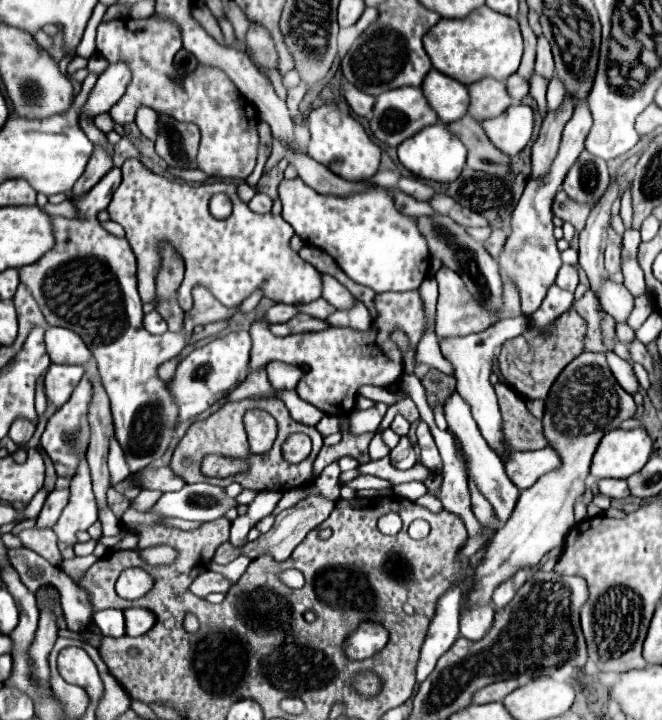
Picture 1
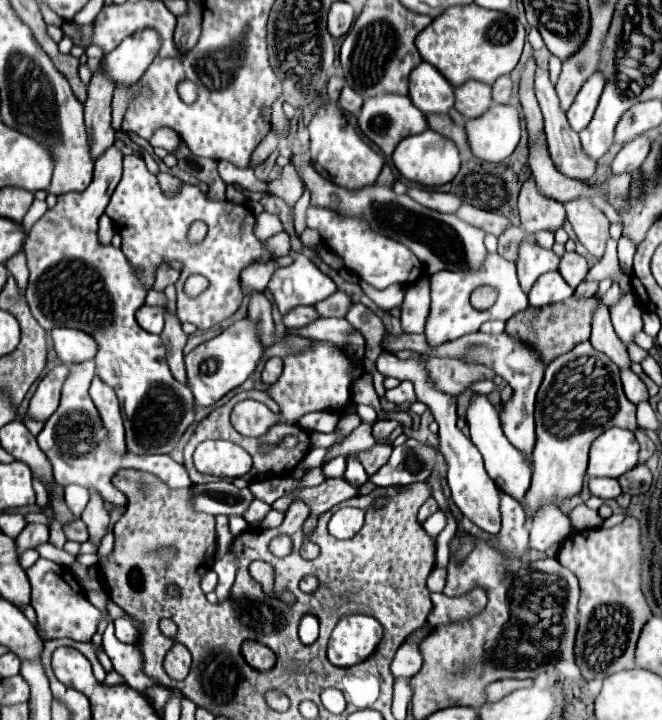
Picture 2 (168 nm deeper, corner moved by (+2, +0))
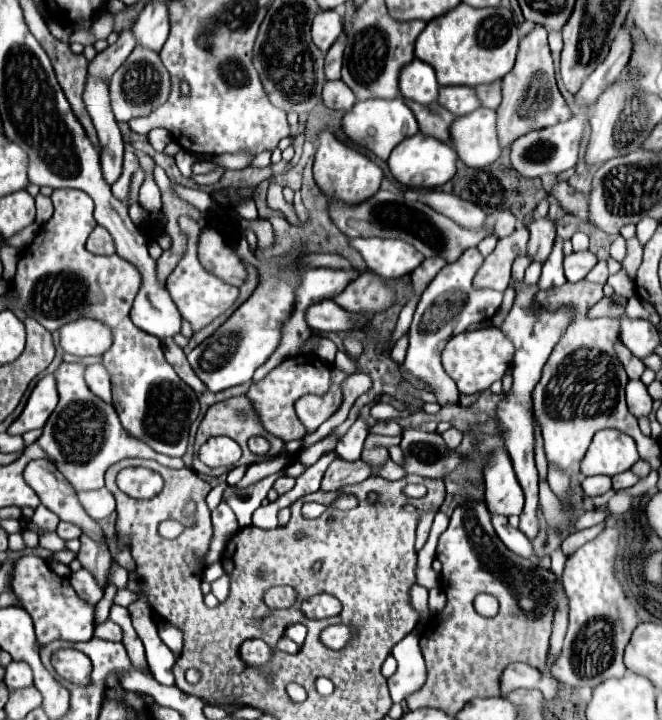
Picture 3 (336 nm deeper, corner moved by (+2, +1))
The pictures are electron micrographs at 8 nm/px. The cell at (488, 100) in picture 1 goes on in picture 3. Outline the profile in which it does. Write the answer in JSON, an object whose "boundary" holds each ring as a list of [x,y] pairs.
{"boundary":[[[440,87],[438,103],[448,107],[454,115],[468,115],[480,107],[480,99],[474,87]]]}

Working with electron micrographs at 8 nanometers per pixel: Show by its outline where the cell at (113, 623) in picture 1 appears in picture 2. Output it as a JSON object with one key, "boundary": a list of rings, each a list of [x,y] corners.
{"boundary":[[[40,558],[36,564],[32,564],[26,570],[26,576],[30,580],[30,588],[32,588],[30,604],[36,608],[38,634],[42,636],[42,640],[72,638],[76,642],[90,642],[98,622],[102,620],[102,612],[88,602],[82,586],[78,586],[70,570],[56,562]]]}

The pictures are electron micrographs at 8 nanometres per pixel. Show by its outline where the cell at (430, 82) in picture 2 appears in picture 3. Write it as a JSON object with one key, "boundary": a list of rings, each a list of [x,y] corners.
{"boundary":[[[414,59],[414,63],[408,63],[402,69],[402,79],[400,79],[402,97],[422,105],[430,105],[438,99],[438,89],[440,87],[436,81],[436,73],[428,63]]]}

